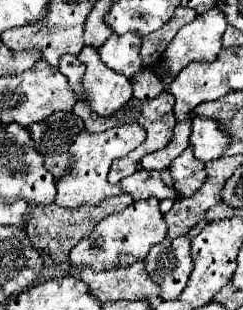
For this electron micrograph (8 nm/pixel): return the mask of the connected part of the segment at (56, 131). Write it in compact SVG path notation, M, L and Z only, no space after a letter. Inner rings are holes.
M56 112L44 122L30 124L30 136L34 146L40 154L54 154L54 152L68 152L70 144L84 128L84 122L72 112Z

